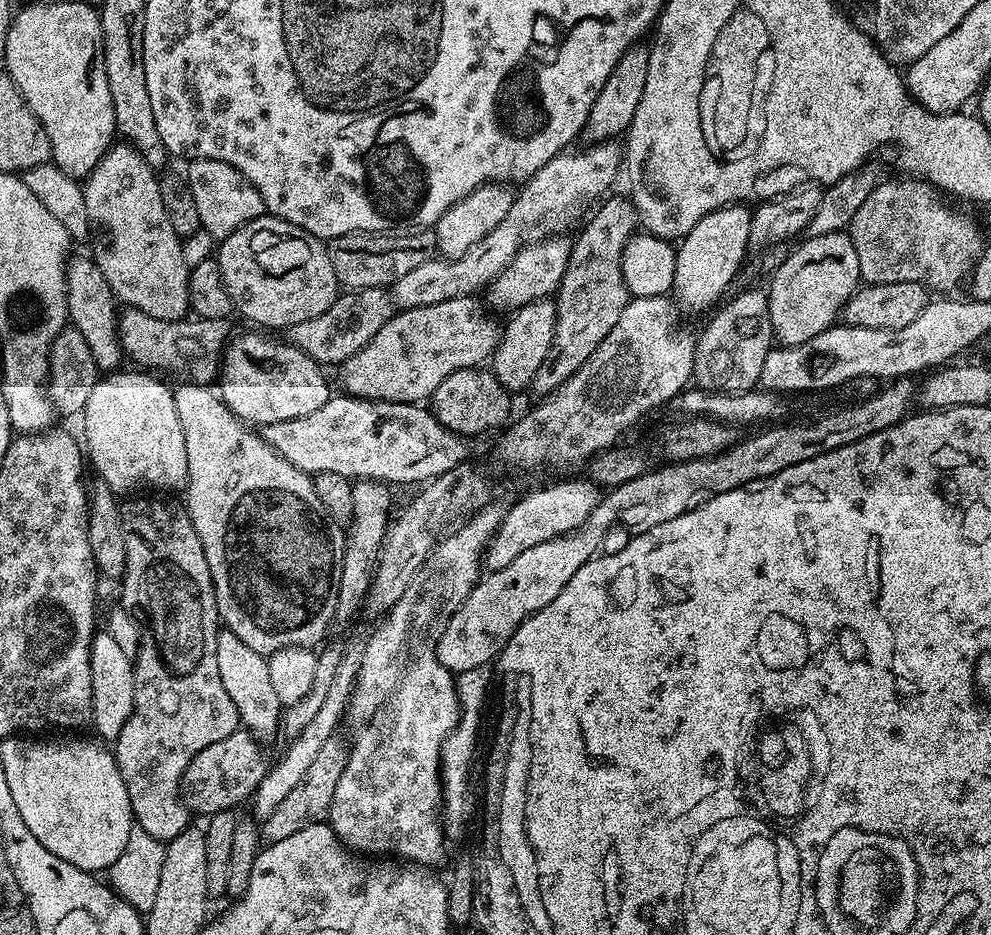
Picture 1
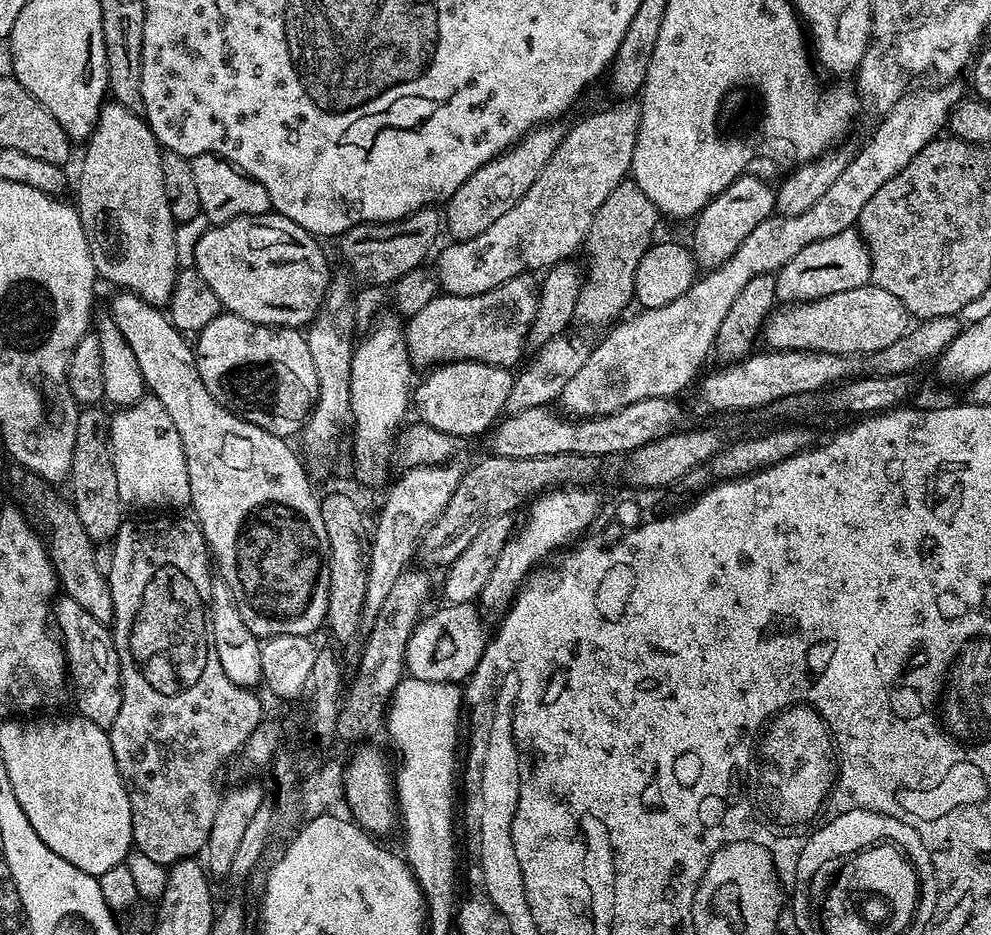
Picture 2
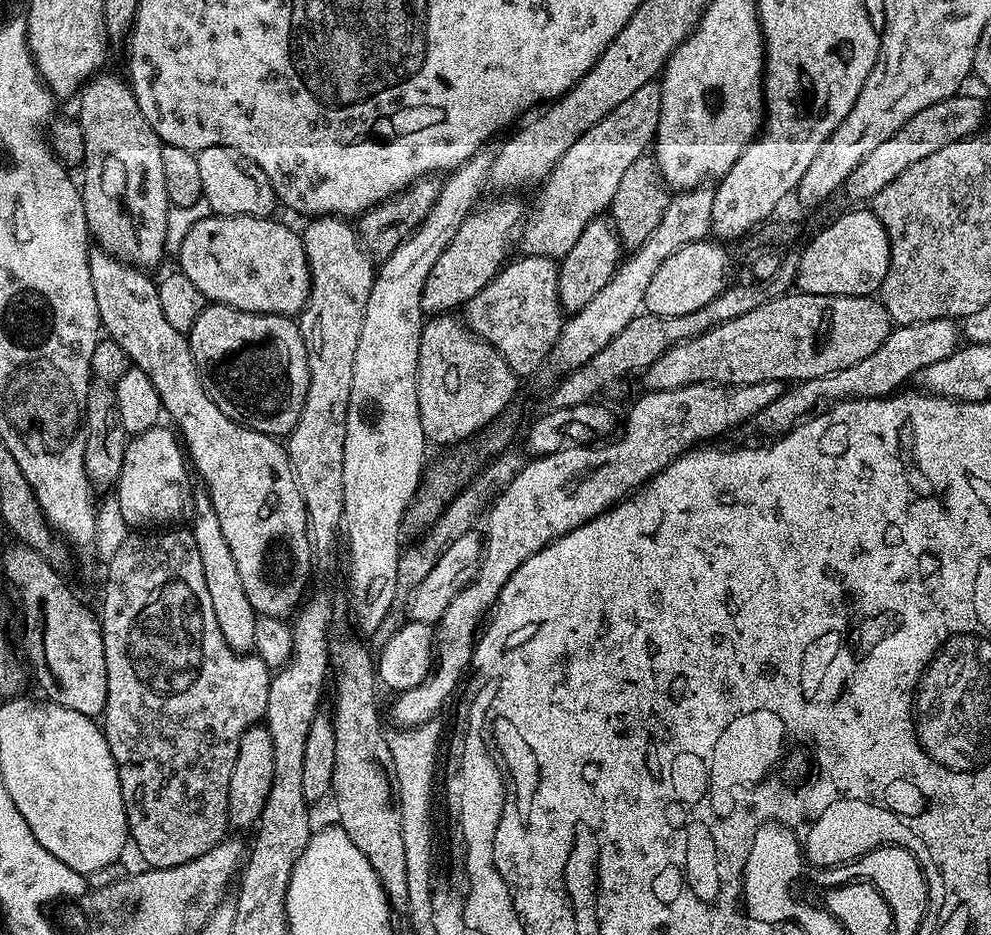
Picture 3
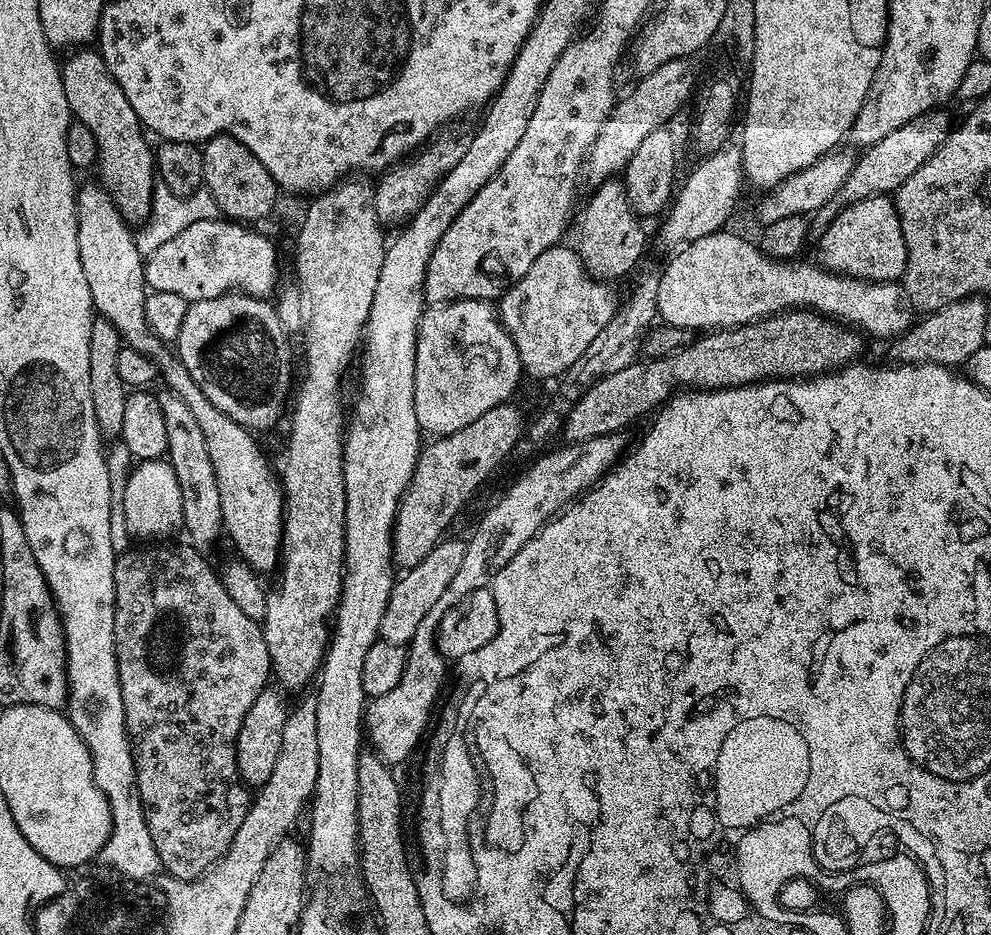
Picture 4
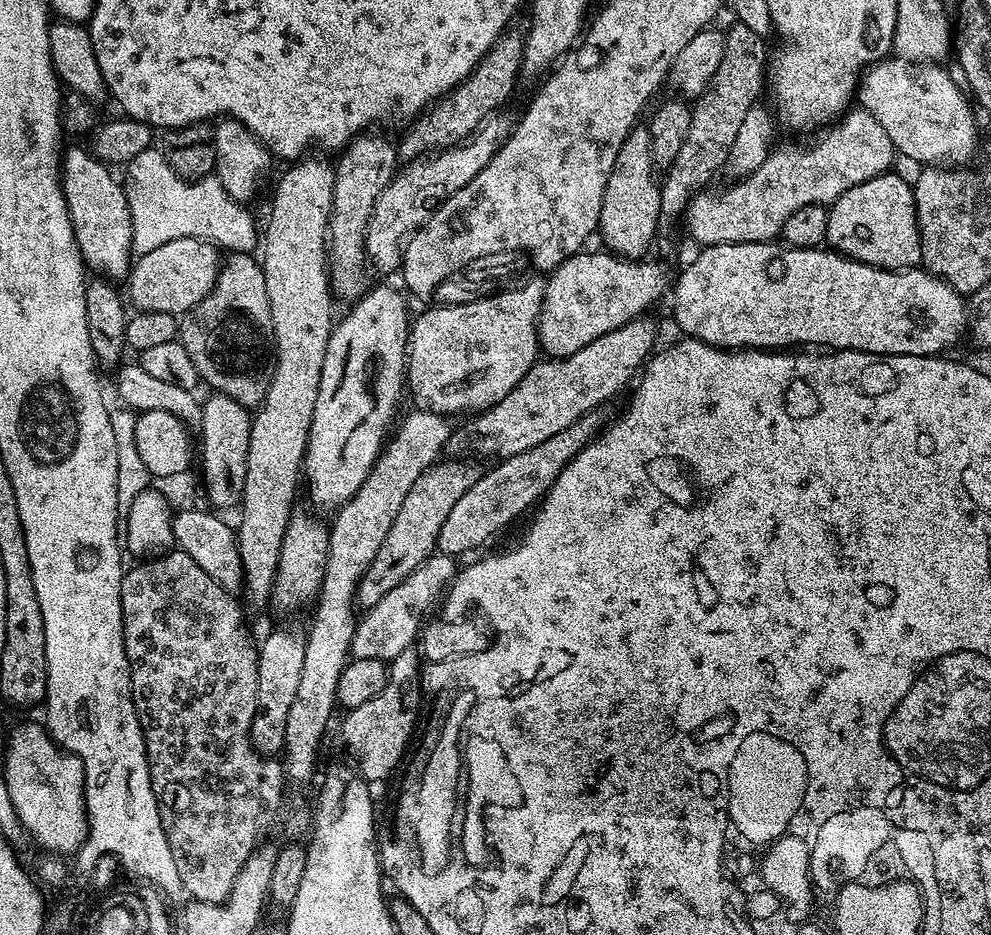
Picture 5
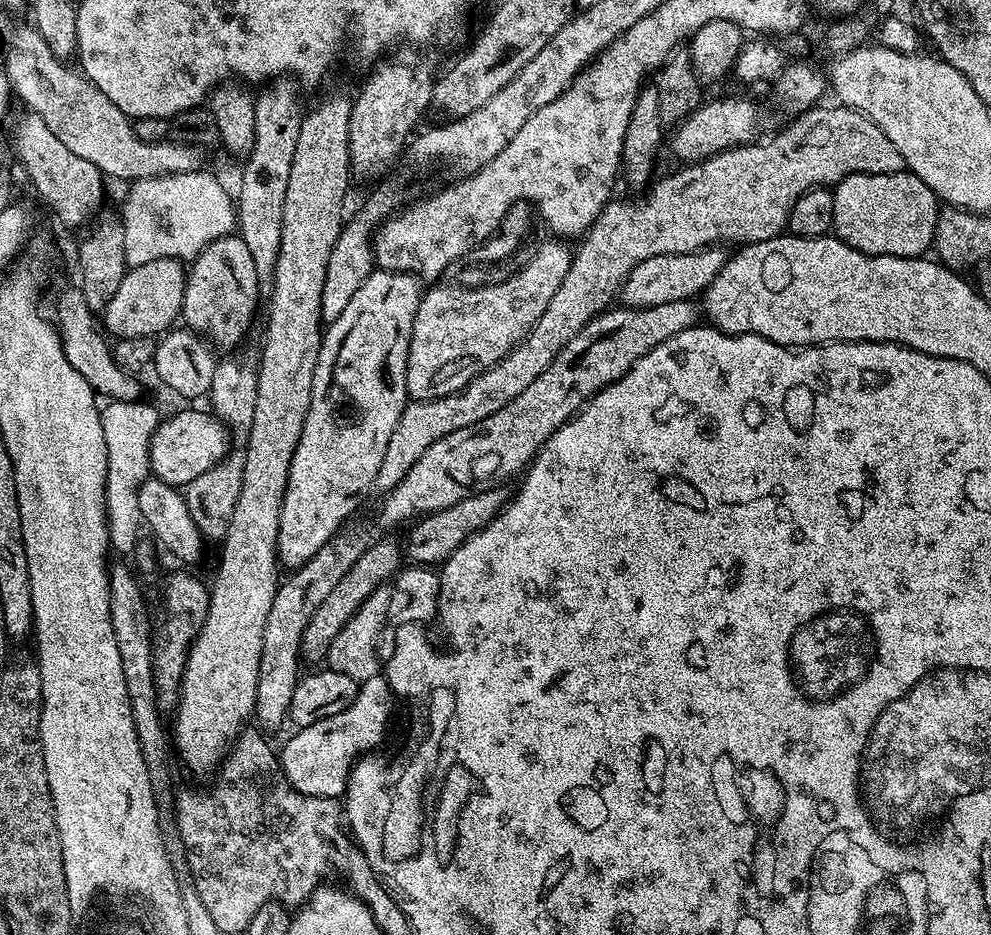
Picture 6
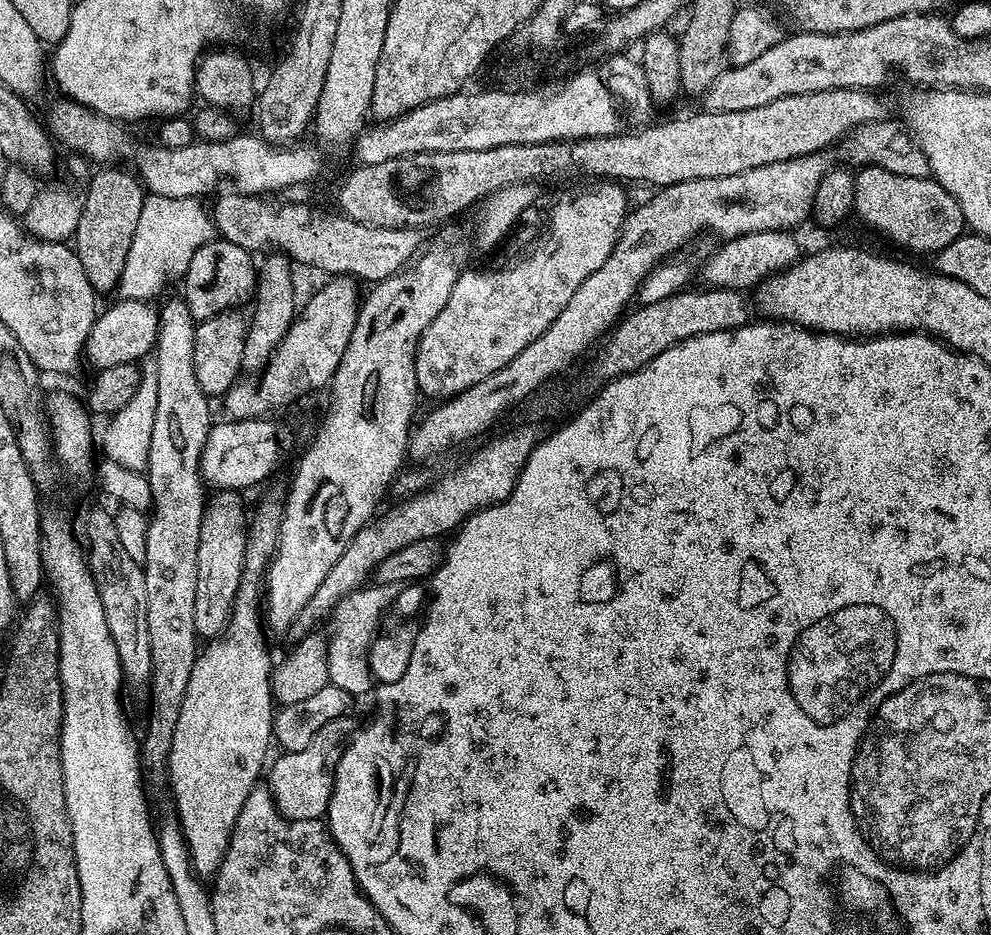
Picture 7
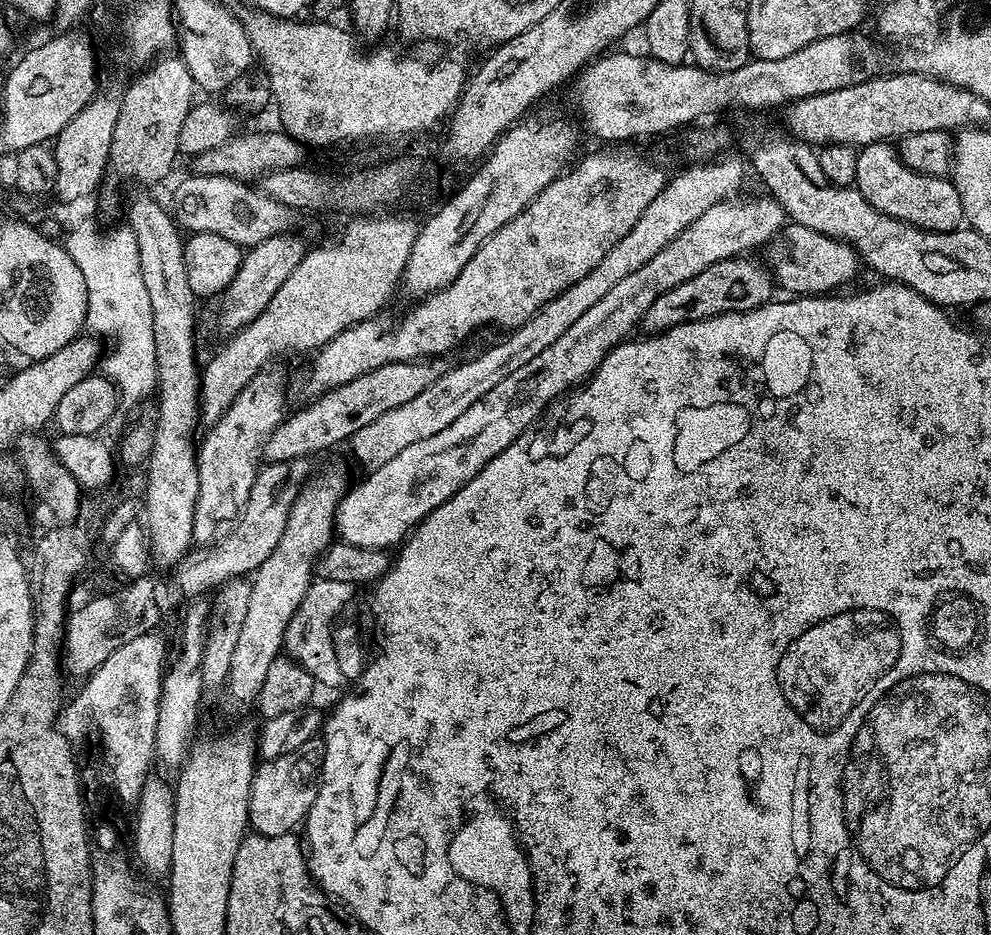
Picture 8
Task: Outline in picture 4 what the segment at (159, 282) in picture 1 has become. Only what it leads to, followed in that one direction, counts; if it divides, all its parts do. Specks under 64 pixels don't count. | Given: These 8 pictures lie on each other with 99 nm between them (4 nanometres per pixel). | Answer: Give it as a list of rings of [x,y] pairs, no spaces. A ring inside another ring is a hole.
[[[84,46],[68,61],[63,61],[60,77],[66,90],[66,102],[73,117],[90,129],[96,143],[95,171],[100,171],[99,183],[108,191],[108,197],[122,214],[122,218],[132,226],[143,225],[152,209],[152,191],[158,187],[154,148],[140,123],[134,106],[126,99],[122,86],[110,74],[106,62],[99,51],[92,46]]]

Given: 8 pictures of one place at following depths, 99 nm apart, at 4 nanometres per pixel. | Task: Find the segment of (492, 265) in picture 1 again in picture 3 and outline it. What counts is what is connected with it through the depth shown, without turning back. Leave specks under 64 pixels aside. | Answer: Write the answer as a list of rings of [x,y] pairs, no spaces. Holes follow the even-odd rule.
[[[659,83],[641,86],[626,98],[626,102],[622,102],[622,106],[614,106],[602,122],[590,126],[590,130],[586,130],[586,134],[582,134],[566,154],[562,154],[548,179],[543,181],[536,205],[522,221],[523,255],[562,258],[570,246],[578,242],[589,222],[603,217],[611,209],[622,174],[626,174],[634,158],[645,155],[647,148],[644,147],[653,143],[659,113]]]

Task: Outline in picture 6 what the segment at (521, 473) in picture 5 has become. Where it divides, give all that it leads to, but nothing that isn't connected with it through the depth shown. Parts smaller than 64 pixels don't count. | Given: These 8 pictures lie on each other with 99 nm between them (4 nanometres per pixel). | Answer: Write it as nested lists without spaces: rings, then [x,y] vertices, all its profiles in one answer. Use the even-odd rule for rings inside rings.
[[[503,487],[491,488],[482,494],[474,494],[470,498],[462,498],[462,502],[454,502],[454,506],[446,506],[437,512],[429,512],[417,519],[411,525],[412,528],[408,532],[408,544],[406,540],[406,556],[408,556],[413,565],[421,566],[440,566],[448,557],[454,554],[454,550],[458,550],[458,546],[462,546],[471,538],[473,532],[484,527],[489,520],[498,512],[504,510],[504,505],[508,503],[510,496],[509,493],[504,493]]]

